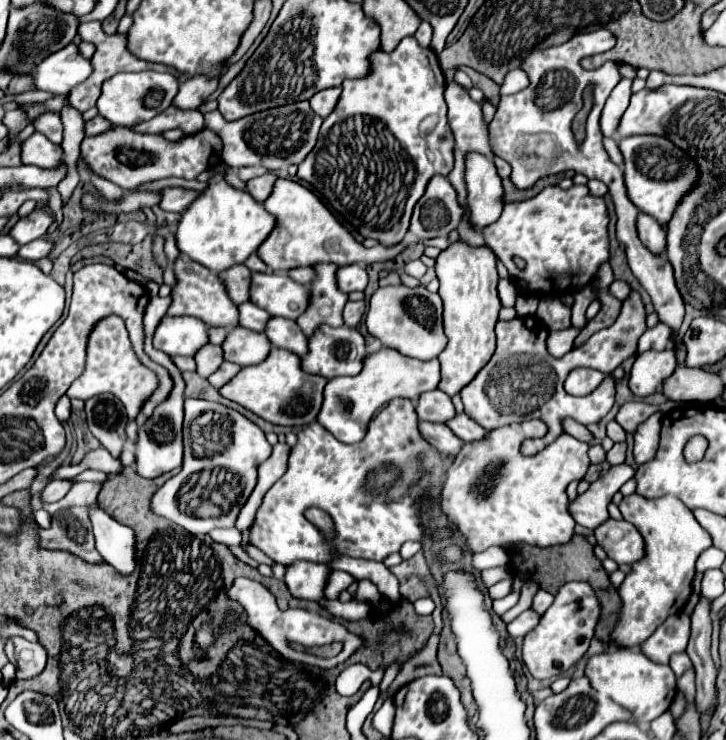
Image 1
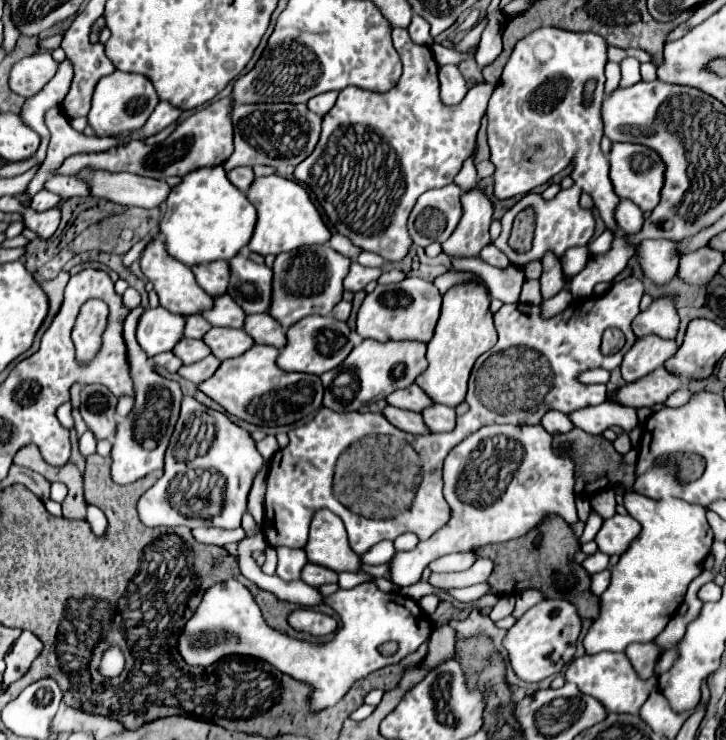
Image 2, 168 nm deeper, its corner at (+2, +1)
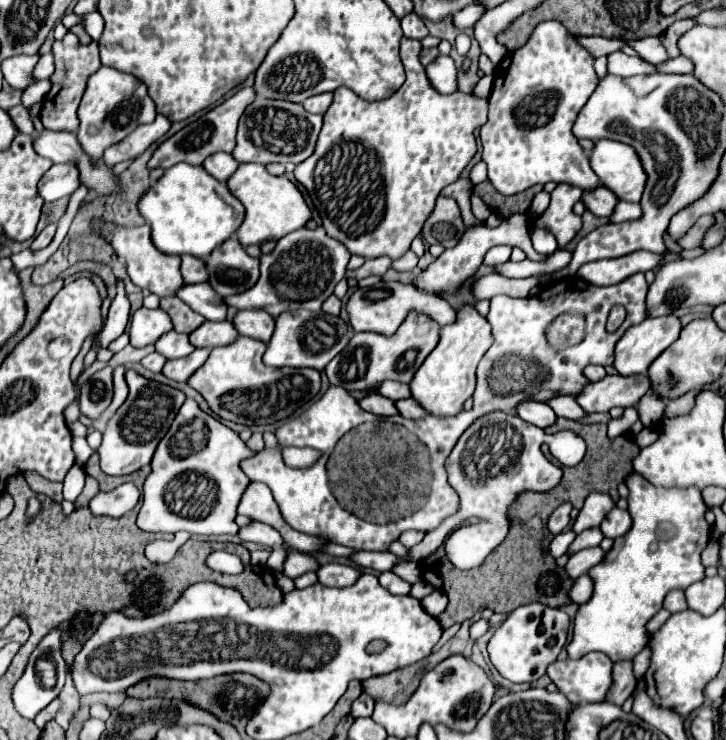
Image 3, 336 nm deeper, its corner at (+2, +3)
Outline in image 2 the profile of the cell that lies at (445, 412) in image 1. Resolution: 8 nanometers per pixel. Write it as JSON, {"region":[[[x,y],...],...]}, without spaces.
{"region":[[[407,386],[405,390],[395,390],[393,394],[389,394],[387,402],[391,406],[397,406],[397,408],[405,408],[405,410],[413,410],[413,412],[419,412],[427,406],[431,406],[431,398],[417,386]]]}

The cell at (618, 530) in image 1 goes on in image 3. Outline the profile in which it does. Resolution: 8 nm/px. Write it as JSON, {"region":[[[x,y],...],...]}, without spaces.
{"region":[[[613,508],[607,518],[601,522],[601,532],[605,538],[611,538],[615,540],[617,536],[623,536],[629,532],[631,528],[631,516],[627,510],[619,510],[619,508]]]}

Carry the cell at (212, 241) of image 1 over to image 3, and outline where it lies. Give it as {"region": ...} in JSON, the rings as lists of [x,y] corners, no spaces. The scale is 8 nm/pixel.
{"region":[[[175,164],[141,198],[141,216],[151,226],[153,244],[165,254],[191,254],[207,258],[217,246],[237,232],[245,218],[245,206],[229,192],[227,184],[213,180],[203,166]]]}

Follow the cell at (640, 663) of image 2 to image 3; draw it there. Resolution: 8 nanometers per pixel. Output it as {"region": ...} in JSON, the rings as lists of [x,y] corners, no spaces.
{"region":[[[619,660],[615,666],[615,682],[609,692],[609,702],[623,704],[629,694],[635,690],[635,676],[633,676],[633,660]]]}

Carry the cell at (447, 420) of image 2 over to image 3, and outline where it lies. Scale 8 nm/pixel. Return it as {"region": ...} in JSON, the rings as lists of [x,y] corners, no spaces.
{"region":[[[409,398],[409,400],[397,400],[395,406],[401,412],[401,416],[409,418],[409,420],[421,420],[421,418],[429,416],[429,412],[425,408],[421,408],[421,404],[417,400],[413,400],[413,398]]]}

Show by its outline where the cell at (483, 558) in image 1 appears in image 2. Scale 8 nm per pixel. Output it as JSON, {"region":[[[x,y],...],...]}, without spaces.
{"region":[[[449,554],[443,558],[437,558],[429,564],[431,572],[459,572],[459,570],[467,570],[473,562],[475,562],[475,554]]]}

